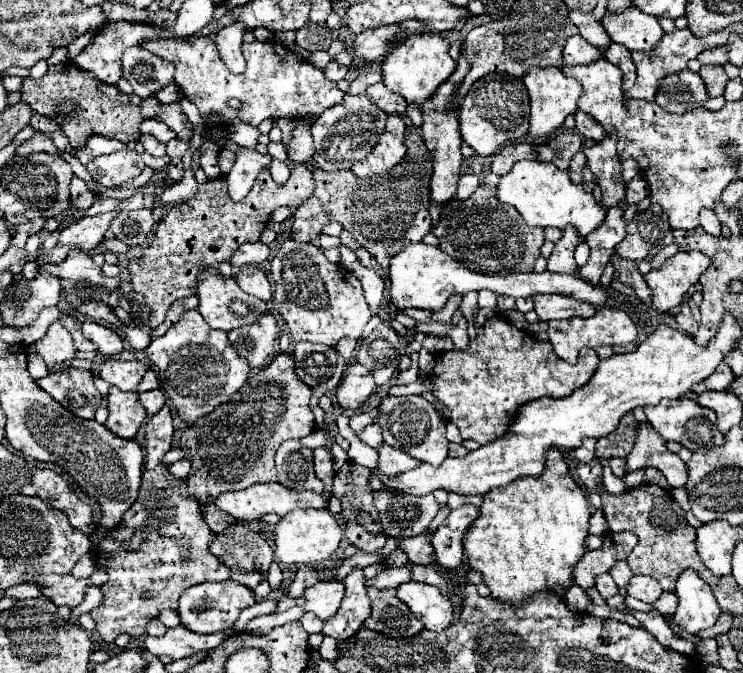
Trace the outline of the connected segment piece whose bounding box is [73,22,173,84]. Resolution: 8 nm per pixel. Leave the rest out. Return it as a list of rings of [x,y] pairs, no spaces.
[[[115,22],[115,24],[109,24],[73,62],[81,70],[87,70],[87,72],[95,74],[95,78],[99,78],[101,82],[117,84],[117,80],[121,78],[121,56],[123,56],[123,50],[129,48],[129,46],[139,46],[143,42],[143,38],[165,38],[165,36],[173,36],[173,30],[165,30],[165,28],[157,28],[157,26],[149,26],[149,24]]]

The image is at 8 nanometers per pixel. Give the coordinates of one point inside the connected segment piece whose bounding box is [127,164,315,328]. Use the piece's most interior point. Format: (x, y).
(202, 232)

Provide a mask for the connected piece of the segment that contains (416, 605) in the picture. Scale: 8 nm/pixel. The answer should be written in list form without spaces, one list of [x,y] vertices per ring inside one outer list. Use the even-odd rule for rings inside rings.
[[[405,582],[397,586],[397,598],[409,606],[409,610],[423,622],[427,630],[443,632],[451,622],[453,602],[443,598],[435,586]]]

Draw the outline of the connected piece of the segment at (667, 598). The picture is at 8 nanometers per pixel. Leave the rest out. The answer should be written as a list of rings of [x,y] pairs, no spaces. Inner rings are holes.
[[[663,592],[659,596],[659,600],[653,602],[653,608],[659,610],[659,612],[673,612],[675,606],[677,606],[677,598],[675,598],[673,592]]]

